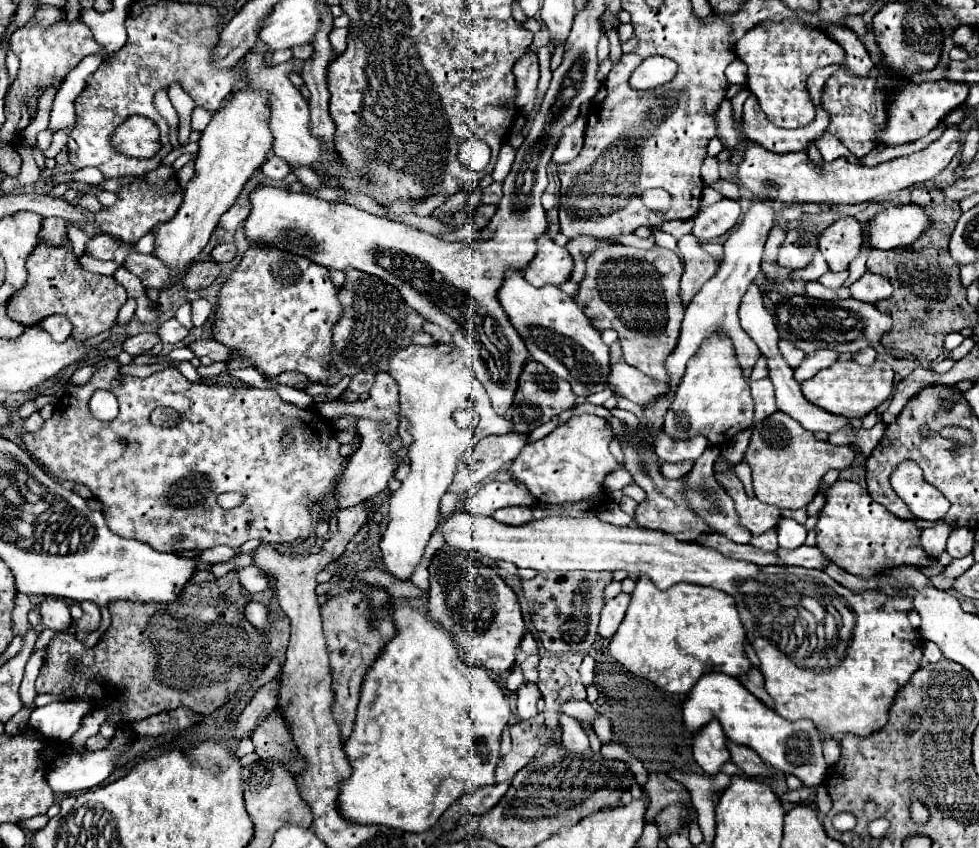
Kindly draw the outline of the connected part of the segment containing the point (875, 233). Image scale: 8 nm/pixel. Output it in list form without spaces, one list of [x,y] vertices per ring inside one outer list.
[[[896,205],[876,213],[868,221],[868,241],[874,249],[912,245],[928,227],[928,215],[918,205]]]

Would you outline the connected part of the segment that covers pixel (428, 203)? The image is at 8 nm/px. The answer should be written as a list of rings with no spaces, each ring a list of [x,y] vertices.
[[[440,195],[440,197],[430,197],[430,199],[426,199],[426,201],[422,201],[422,203],[418,203],[416,207],[414,207],[414,213],[416,215],[430,215],[436,207],[440,207],[442,203],[446,201],[446,197],[444,195]]]

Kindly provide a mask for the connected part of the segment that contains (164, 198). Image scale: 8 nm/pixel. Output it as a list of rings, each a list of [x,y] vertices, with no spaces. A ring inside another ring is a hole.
[[[160,166],[148,175],[136,177],[132,183],[124,185],[116,193],[116,203],[112,207],[102,207],[96,213],[96,225],[108,235],[116,235],[124,239],[124,243],[136,243],[142,235],[150,233],[150,229],[158,223],[166,223],[174,217],[182,203],[182,187],[174,177],[174,167]]]

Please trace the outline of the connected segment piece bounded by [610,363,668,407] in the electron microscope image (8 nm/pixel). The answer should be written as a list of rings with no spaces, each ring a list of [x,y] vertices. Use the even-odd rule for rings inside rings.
[[[628,363],[612,365],[610,385],[616,387],[626,399],[642,407],[646,407],[652,399],[656,399],[656,395],[664,395],[664,391],[668,391],[666,383],[650,379],[648,375],[644,375],[642,371],[636,371]]]

